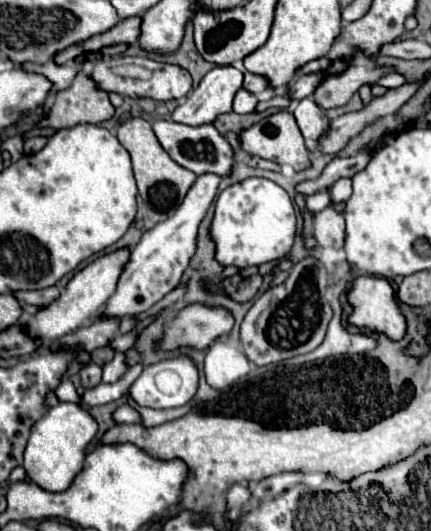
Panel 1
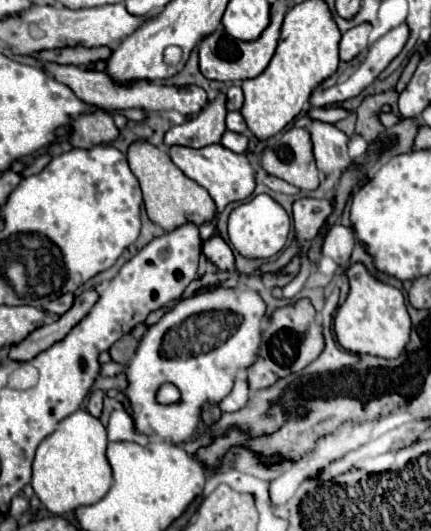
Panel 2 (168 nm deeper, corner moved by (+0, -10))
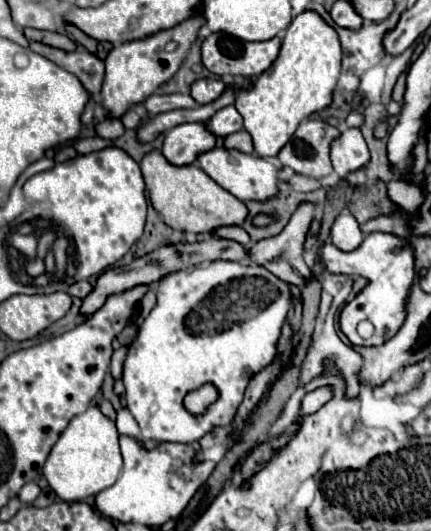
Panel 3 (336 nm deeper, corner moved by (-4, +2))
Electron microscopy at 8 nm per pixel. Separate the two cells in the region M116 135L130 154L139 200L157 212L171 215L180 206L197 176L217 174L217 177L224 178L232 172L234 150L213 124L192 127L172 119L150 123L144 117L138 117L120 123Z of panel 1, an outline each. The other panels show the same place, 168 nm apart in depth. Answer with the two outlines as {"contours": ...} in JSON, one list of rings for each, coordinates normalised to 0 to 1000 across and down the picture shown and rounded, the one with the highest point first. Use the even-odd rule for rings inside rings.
{"contours":[[[[334,220],[304,222],[278,232],[269,243],[269,254],[278,271],[302,290],[323,377],[334,379],[339,388],[350,388],[364,399],[385,399],[397,405],[450,348],[457,330],[418,313],[390,294],[362,260],[348,228]]],[[[387,224],[362,226],[350,235],[376,279],[418,313],[443,320],[457,331],[466,328],[503,328],[503,333],[515,335],[534,331],[543,305],[543,282],[538,282],[534,267],[494,234],[445,239]]]]}

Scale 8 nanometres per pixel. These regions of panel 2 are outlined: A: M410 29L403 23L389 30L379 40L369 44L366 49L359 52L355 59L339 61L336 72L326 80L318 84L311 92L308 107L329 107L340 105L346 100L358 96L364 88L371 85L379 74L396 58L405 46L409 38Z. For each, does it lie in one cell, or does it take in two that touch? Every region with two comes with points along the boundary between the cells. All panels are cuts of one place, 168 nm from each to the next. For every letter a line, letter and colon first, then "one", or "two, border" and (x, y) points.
A: one

